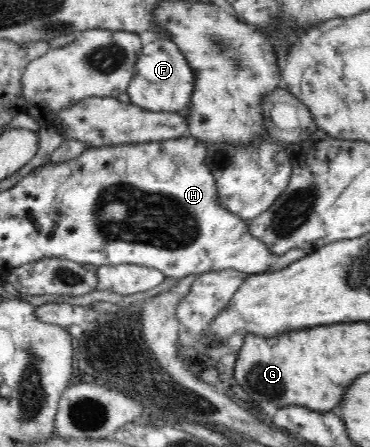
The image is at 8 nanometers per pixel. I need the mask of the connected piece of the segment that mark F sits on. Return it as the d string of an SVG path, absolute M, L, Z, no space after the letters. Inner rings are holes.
M158 37L143 46L135 68L133 80L127 88L131 103L141 109L160 113L184 113L187 110L193 94L195 75L185 55L174 42Z

